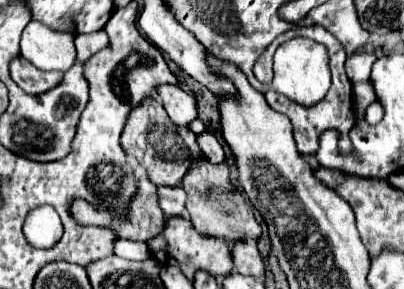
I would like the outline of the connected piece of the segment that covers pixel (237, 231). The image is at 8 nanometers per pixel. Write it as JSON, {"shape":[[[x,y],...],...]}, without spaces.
{"shape":[[[200,159],[192,165],[188,175],[182,181],[184,191],[188,193],[186,209],[190,213],[190,221],[196,227],[198,233],[208,237],[220,237],[228,239],[232,243],[254,239],[258,241],[262,237],[262,227],[254,217],[254,207],[248,203],[248,199],[230,183],[230,169],[226,163],[212,165],[208,159]]]}

